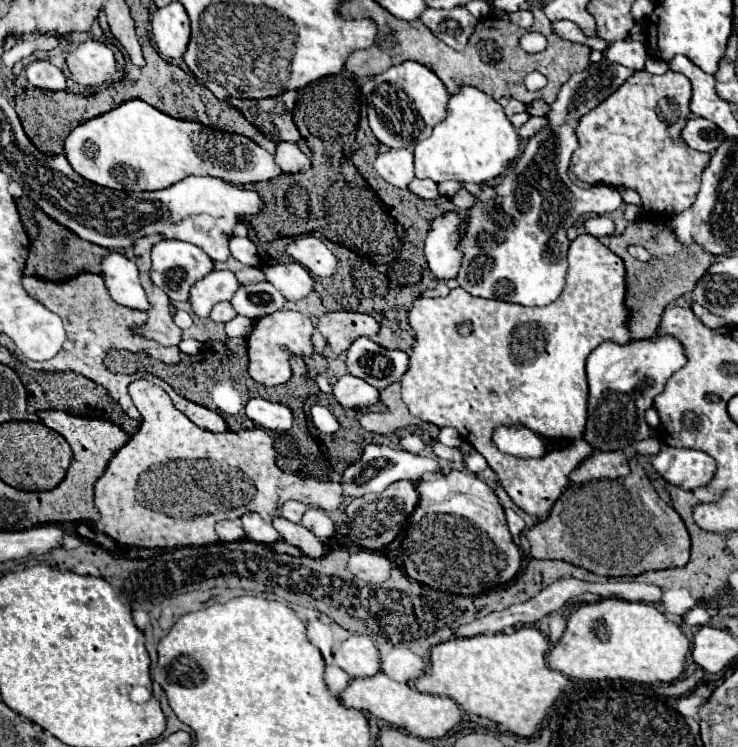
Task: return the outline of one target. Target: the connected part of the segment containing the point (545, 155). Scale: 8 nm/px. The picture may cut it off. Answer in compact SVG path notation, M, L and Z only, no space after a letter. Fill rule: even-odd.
M601 60L597 64L589 64L587 70L573 74L559 90L557 100L549 106L545 114L547 126L541 128L533 138L529 138L521 158L513 164L513 168L503 176L503 180L487 190L481 190L477 184L469 184L469 192L479 194L479 204L475 204L469 214L471 222L467 228L467 238L463 238L463 266L459 270L457 282L473 296L493 298L493 300L509 300L521 306L547 306L555 298L559 298L565 286L567 274L567 230L573 222L587 214L587 212L613 212L621 206L623 198L619 196L617 188L607 184L595 184L593 188L579 188L569 178L569 160L573 150L579 146L577 140L577 126L579 118L597 108L605 98L609 98L629 76L633 70Z

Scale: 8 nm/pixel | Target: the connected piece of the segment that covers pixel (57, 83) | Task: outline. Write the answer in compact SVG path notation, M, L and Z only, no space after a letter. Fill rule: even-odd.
M35 60L35 64L29 64L25 68L25 72L27 72L27 80L35 88L41 88L41 90L63 90L65 88L67 76L49 62Z

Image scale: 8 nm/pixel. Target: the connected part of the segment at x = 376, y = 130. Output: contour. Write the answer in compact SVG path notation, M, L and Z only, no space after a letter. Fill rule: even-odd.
M413 60L401 62L373 78L375 88L367 98L369 126L375 138L389 148L407 148L431 136L435 124L439 124L447 114L449 92L445 90L439 76Z

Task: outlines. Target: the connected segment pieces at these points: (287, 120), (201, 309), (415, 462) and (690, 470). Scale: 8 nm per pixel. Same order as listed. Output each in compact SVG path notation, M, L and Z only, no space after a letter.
M291 90L275 98L261 98L261 100L227 98L227 102L239 108L241 114L273 142L281 142L281 140L297 142L301 136L297 126L293 124L295 98L297 94Z
M215 270L191 288L191 306L199 318L207 318L211 308L221 300L231 300L239 290L239 282L231 270Z
M369 444L365 446L365 454L361 460L353 462L341 476L341 486L343 486L343 496L345 498L361 498L369 492L383 492L389 484L397 480L411 480L417 482L425 472L437 472L437 462L419 454L387 448L387 446L377 446Z
M663 444L661 452L653 458L653 466L667 482L683 490L707 486L717 472L717 462L707 452L667 444Z

